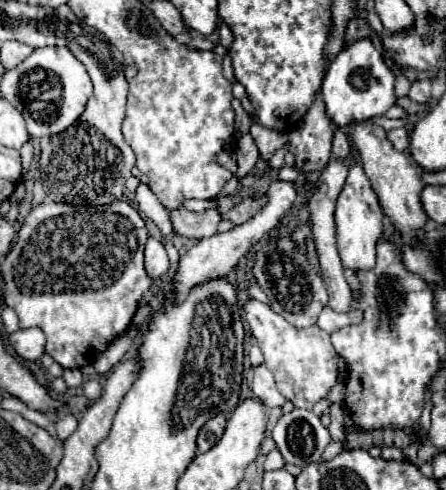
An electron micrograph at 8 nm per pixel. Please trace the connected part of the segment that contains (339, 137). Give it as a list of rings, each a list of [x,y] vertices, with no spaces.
[[[335,128],[335,132],[333,132],[333,156],[345,160],[349,156],[349,152],[351,152],[351,144],[349,144],[347,134],[341,128]]]

